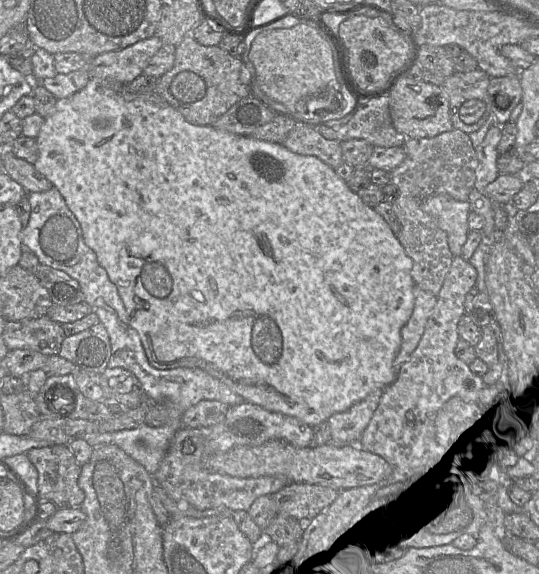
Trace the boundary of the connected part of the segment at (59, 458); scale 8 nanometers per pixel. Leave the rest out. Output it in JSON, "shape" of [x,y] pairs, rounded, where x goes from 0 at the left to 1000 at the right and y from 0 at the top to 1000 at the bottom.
{"shape":[[[124,775],[63,780],[48,789],[71,822],[71,864],[113,885],[150,883],[158,861],[147,847],[150,814]]]}

